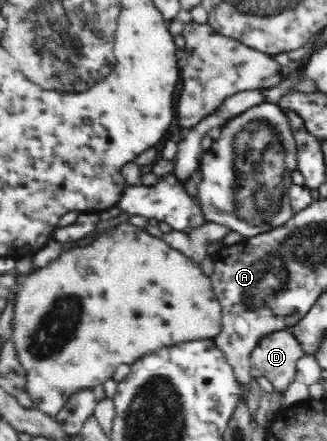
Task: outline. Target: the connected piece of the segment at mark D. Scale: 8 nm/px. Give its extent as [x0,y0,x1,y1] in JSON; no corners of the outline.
[250,329,309,394]

